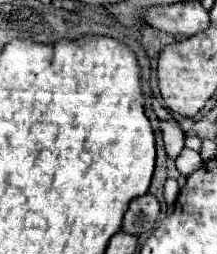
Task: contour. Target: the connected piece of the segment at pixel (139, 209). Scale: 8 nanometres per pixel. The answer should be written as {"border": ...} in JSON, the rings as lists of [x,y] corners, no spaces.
{"border":[[[145,194],[141,198],[135,198],[129,204],[129,210],[125,212],[121,230],[129,232],[129,234],[135,234],[135,236],[139,236],[143,232],[149,232],[155,226],[157,214],[159,214],[159,202],[157,202],[155,196]]]}

